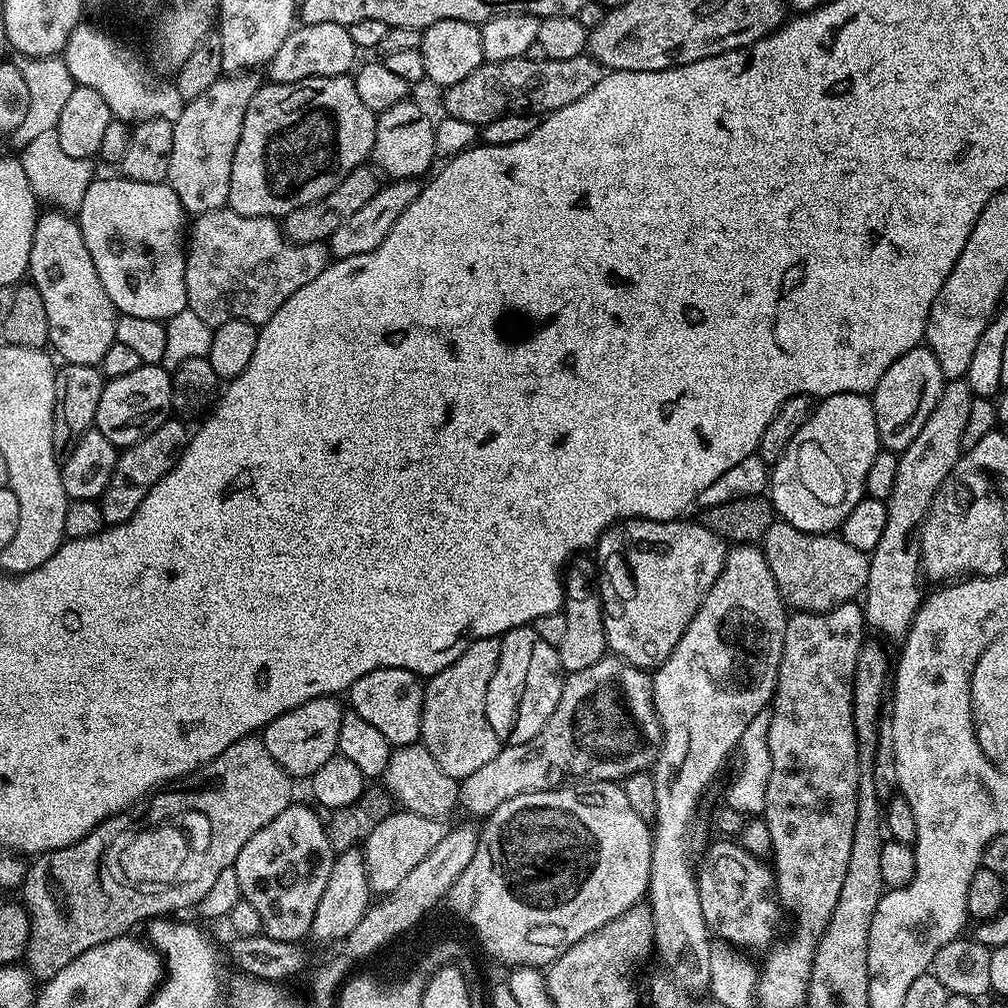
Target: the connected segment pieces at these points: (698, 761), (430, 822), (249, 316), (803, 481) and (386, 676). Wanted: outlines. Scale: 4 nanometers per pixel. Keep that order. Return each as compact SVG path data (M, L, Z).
M737 544L729 547L722 574L718 574L714 586L705 594L702 606L694 614L690 626L686 626L678 646L674 646L670 658L651 673L652 701L660 720L662 739L658 758L650 769L654 778L656 819L651 825L652 857L646 900L652 910L655 951L658 956L660 952L672 979L685 990L709 987L710 952L714 941L708 923L702 918L694 860L688 857L688 827L696 816L700 795L727 762L728 755L737 751L742 734L746 734L746 726L771 705L787 629L786 605L763 551L756 544Z
M394 810L389 816L382 818L382 822L378 822L374 830L370 830L362 845L369 889L376 894L393 892L402 878L406 878L406 874L410 874L410 870L414 870L414 866L418 866L418 862L422 862L422 858L426 858L426 854L430 854L434 846L438 846L438 842L442 842L445 831L444 820L426 818L413 812Z
M225 206L199 213L193 220L186 240L187 309L212 329L231 320L264 324L294 290L314 282L330 263L324 244L295 244L270 216L250 218Z
M862 392L825 396L813 407L810 418L786 446L782 458L770 468L770 499L775 515L790 526L810 534L835 533L846 522L850 510L865 499L864 479L870 462L882 451L871 399Z
M379 668L362 674L346 693L351 711L356 712L366 722L370 722L382 733L389 744L399 746L414 744L420 740L420 723L422 722L422 702L424 701L424 684L421 677L405 668Z

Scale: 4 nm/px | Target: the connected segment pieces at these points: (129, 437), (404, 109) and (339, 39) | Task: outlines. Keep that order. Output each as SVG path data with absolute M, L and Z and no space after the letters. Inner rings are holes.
M141 364L138 370L131 374L122 374L122 378L108 380L102 390L102 398L98 398L98 410L96 411L95 431L106 434L110 442L117 449L129 448L134 442L146 438L146 434L154 434L162 422L166 422L173 415L172 407L172 373L162 368L160 364Z
M409 98L398 102L390 106L390 110L381 112L376 117L376 133L370 160L381 173L384 171L388 175L389 181L415 180L423 177L423 172L431 166L432 160L437 159L434 150L436 126L433 117L428 117L414 100Z
M334 22L300 24L293 27L286 42L278 46L278 54L274 54L274 58L268 61L267 79L274 84L289 84L302 82L302 78L315 76L343 76L353 71L357 63L356 55L358 55L356 43L350 38L345 25Z

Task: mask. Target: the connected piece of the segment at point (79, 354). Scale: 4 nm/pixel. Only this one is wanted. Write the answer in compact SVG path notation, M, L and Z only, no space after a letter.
M48 210L37 219L27 275L38 294L42 294L42 302L46 302L51 351L70 364L99 365L106 350L116 343L118 313L110 302L110 294L106 294L106 286L102 286L102 278L98 278L98 270L94 270L94 258L86 250L79 223L69 213Z

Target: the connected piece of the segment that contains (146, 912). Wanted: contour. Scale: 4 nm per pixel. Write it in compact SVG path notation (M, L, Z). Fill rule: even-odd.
M121 814L104 820L95 832L86 834L78 842L53 852L37 855L33 864L27 865L22 885L22 903L30 914L30 942L24 955L26 967L37 981L47 982L94 946L110 942L119 936L129 935L135 924L168 918L168 908L160 908L164 900L172 904L176 892L164 896L104 896L104 847L111 832L129 831L127 815Z

